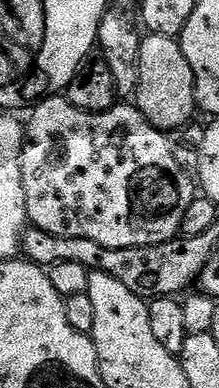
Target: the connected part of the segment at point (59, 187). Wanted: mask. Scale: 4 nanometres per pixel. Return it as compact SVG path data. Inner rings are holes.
M52 96L42 99L31 112L31 119L26 119L25 122L23 151L21 152L21 180L25 188L27 221L31 226L41 228L41 232L49 232L53 236L69 236L77 240L93 240L93 244L101 244L105 248L156 246L157 244L170 242L172 238L179 234L181 216L185 216L185 208L189 208L192 198L196 197L197 186L193 181L192 175L183 170L181 164L177 164L173 142L167 139L170 137L164 131L158 130L141 113L138 105L116 104L101 112L89 112L88 110L77 108L65 96Z

